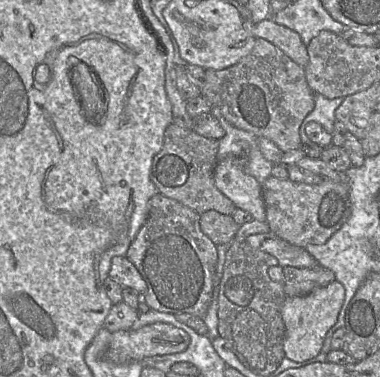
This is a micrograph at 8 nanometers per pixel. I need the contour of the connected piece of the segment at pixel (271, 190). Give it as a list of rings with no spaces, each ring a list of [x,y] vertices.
[[[271,175],[262,183],[262,197],[270,231],[290,244],[302,248],[325,243],[351,214],[350,191],[346,181],[306,184]]]

